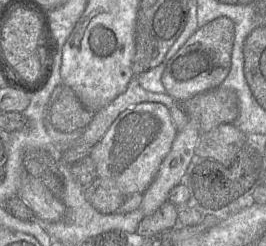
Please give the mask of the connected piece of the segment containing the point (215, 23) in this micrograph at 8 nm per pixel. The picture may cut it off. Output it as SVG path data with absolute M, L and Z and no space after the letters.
M218 17L199 27L166 63L161 80L174 100L187 101L195 95L221 87L231 68L231 53L235 37L234 23Z

